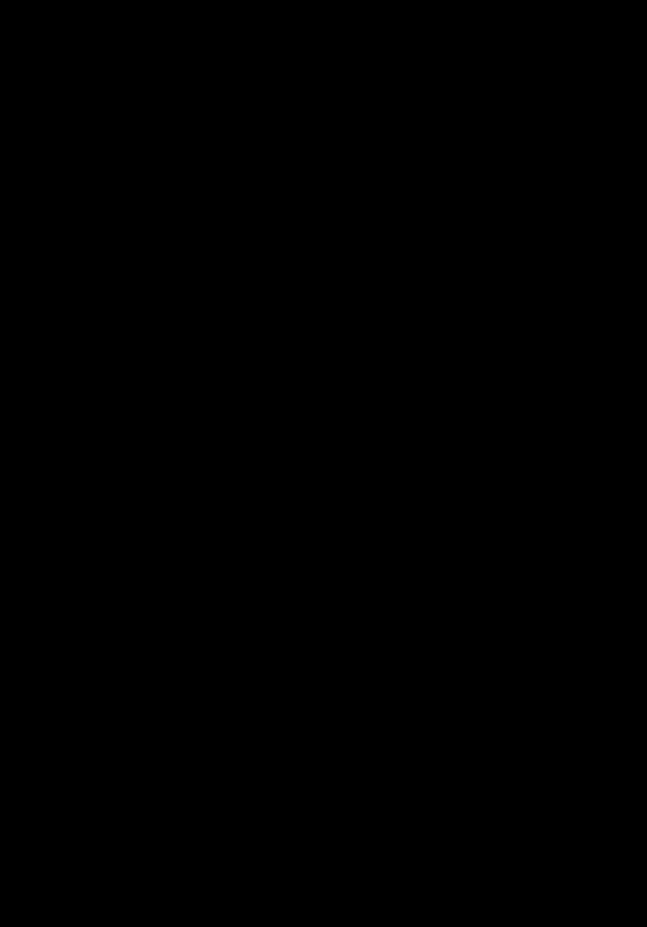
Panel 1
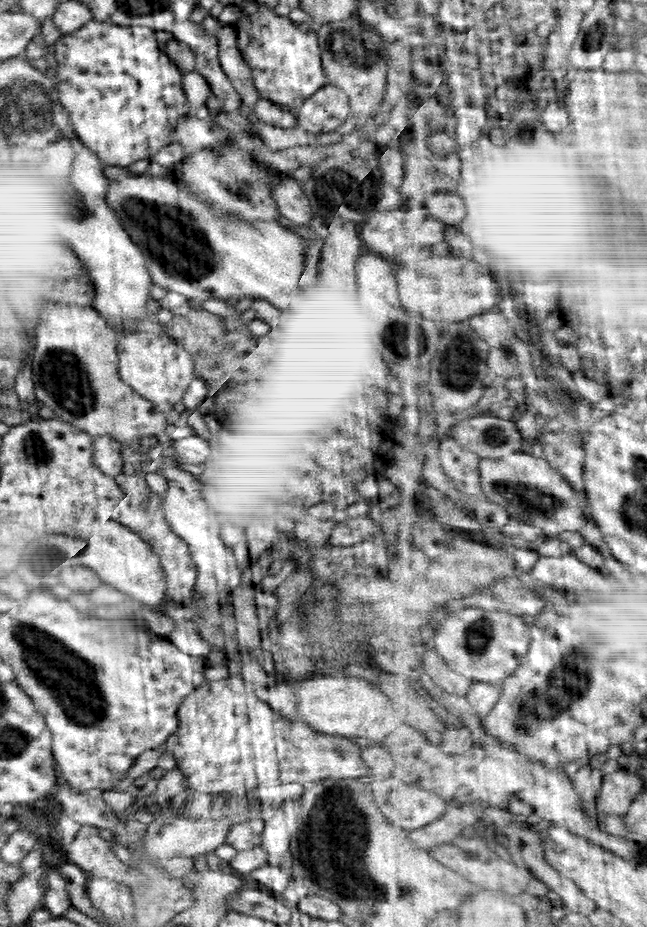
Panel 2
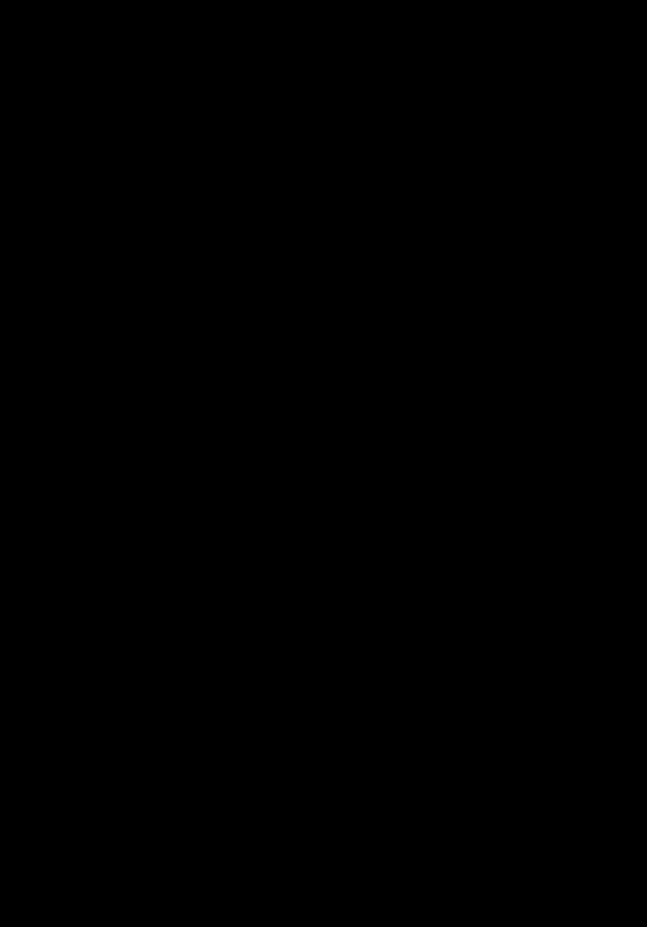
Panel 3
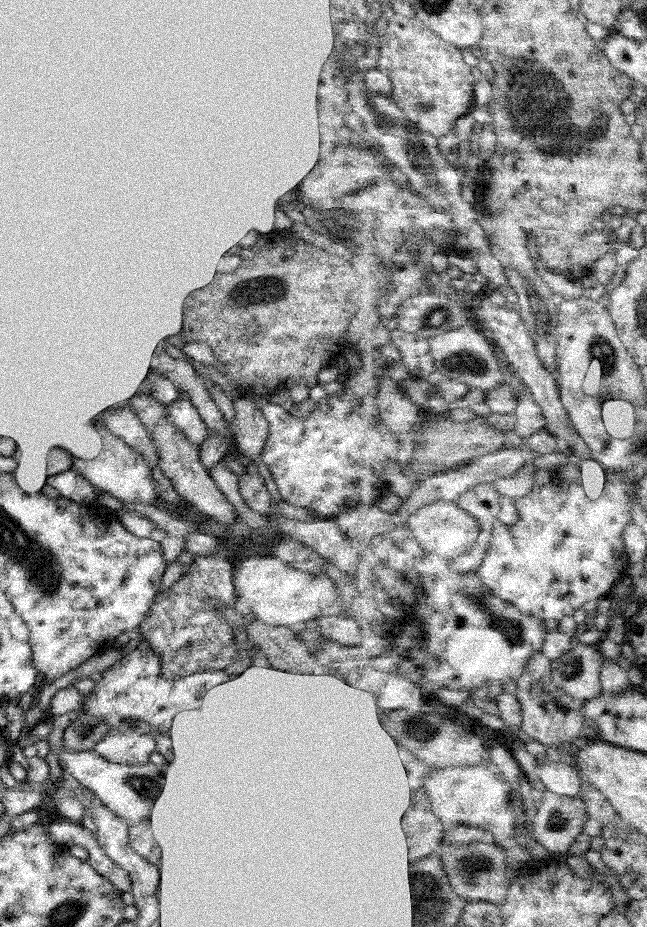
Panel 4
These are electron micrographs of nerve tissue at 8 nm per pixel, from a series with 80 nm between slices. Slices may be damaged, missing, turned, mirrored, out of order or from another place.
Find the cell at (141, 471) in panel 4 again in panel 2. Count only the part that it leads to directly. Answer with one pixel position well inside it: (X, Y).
(123, 561)

